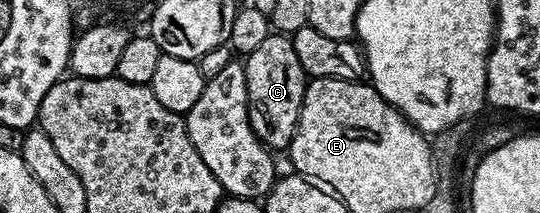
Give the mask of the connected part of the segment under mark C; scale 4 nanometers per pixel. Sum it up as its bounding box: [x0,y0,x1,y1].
[245,33,308,152]

